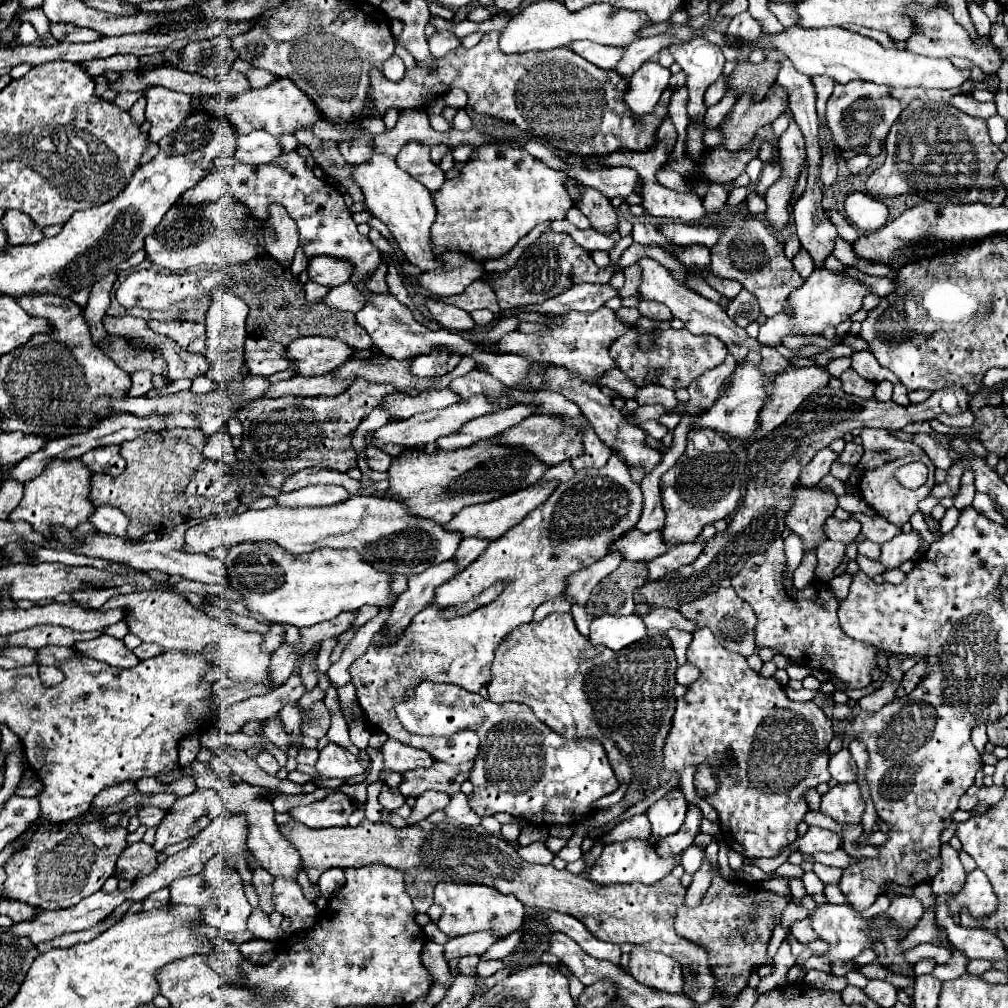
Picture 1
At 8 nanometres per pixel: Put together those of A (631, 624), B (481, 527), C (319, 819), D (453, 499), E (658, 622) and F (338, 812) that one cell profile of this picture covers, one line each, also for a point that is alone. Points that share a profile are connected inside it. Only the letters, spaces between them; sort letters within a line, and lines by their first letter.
A
B
C F
D
E

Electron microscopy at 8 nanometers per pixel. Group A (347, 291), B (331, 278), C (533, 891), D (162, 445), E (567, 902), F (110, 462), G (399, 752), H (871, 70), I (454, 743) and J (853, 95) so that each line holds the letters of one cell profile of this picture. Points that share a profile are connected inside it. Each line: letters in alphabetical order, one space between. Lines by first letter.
A
B
C E
D
F
G
H
I
J

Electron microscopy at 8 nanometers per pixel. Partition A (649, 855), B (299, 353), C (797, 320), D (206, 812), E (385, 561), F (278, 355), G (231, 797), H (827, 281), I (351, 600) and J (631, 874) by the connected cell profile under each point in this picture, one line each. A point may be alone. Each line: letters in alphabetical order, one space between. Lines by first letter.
A J
B
C H
D
E
F
G
I

